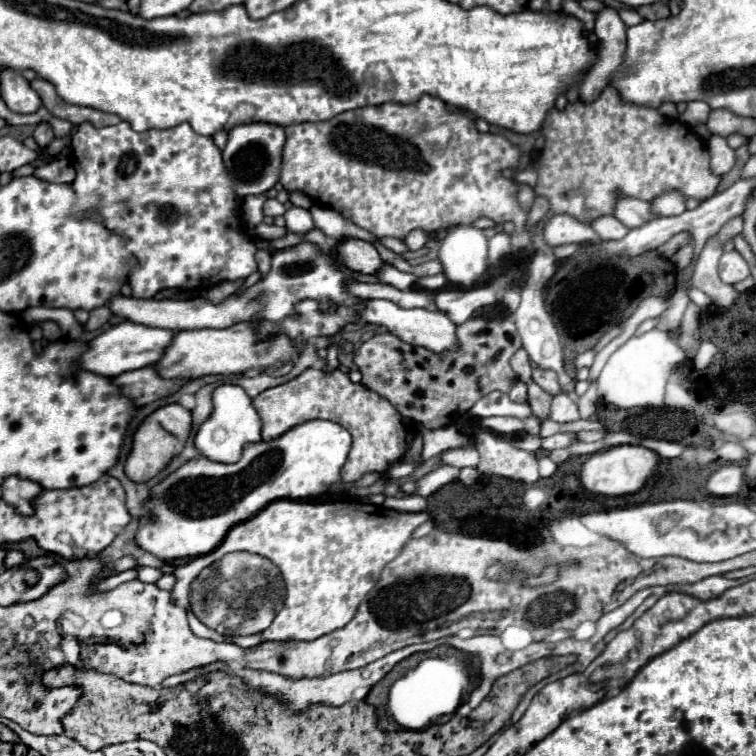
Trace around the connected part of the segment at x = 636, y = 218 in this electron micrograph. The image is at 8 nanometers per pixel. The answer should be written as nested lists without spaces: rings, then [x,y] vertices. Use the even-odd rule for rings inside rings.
[[[619,198],[613,216],[615,216],[617,220],[621,220],[627,228],[643,226],[643,222],[649,222],[651,218],[659,218],[659,216],[651,210],[651,202],[637,200],[637,198]]]

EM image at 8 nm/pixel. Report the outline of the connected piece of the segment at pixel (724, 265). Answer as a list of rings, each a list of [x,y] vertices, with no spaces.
[[[725,252],[719,260],[719,278],[725,284],[737,284],[749,276],[749,266],[741,258],[741,254],[735,252]]]

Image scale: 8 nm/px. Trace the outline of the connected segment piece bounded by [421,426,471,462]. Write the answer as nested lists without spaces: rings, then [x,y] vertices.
[[[447,426],[447,428],[439,428],[439,430],[421,428],[421,436],[423,436],[421,462],[425,462],[427,458],[431,458],[435,454],[441,454],[441,452],[451,450],[451,448],[461,448],[461,446],[467,446],[471,442],[471,438],[457,432],[455,426]]]

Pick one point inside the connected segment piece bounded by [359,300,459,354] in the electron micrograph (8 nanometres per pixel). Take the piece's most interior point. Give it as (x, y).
(434, 331)

